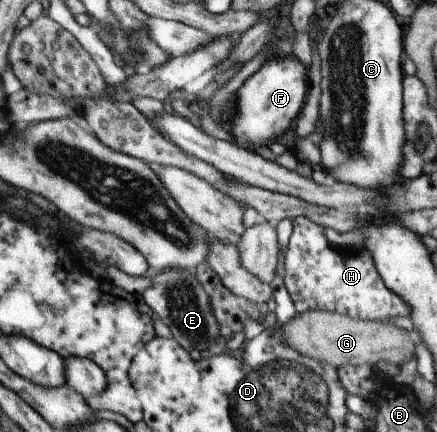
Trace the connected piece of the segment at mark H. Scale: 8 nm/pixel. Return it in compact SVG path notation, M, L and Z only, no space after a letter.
M310 217L293 221L293 232L285 250L286 289L296 314L311 310L337 312L358 320L382 321L385 317L407 317L411 309L402 298L386 288L369 254L336 247L323 236L323 227Z

